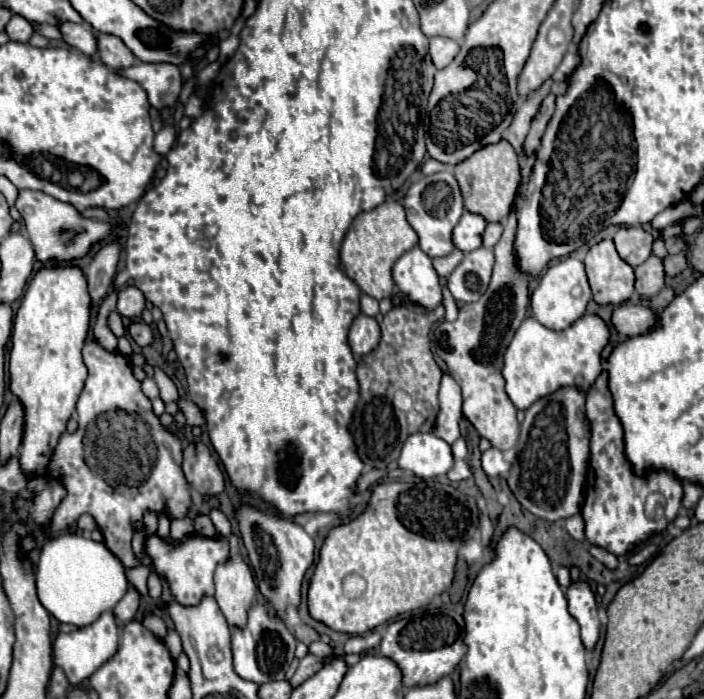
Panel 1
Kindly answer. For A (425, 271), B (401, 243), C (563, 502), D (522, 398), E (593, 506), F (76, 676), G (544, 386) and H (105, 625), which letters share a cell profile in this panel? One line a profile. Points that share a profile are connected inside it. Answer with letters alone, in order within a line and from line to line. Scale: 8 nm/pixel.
A
B
C
D G
E
F H

